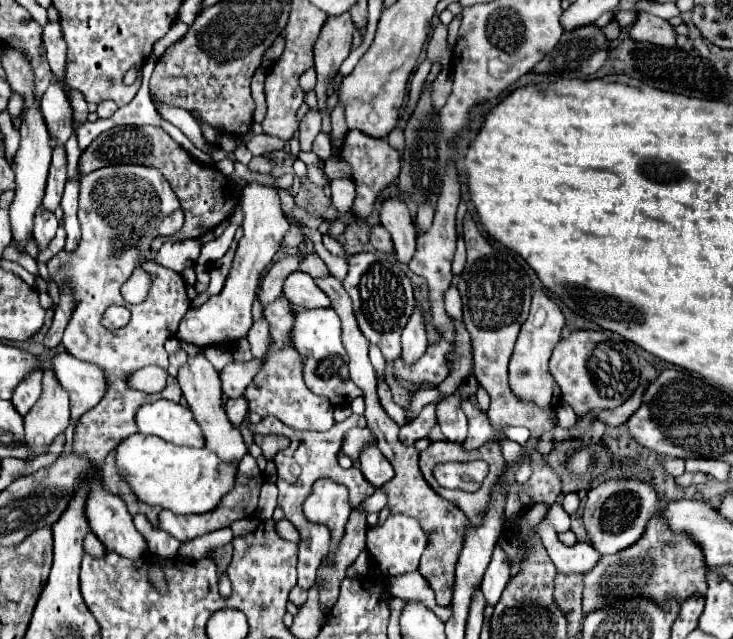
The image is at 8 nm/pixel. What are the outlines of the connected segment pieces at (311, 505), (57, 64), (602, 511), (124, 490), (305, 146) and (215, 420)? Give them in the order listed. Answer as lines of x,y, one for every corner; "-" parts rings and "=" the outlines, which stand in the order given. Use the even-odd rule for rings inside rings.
328,478
318,480
314,484
312,494
304,502
304,514
310,522
318,522
330,528
330,552
324,562
324,566
332,566
332,556
344,536
344,526
350,516
350,504
348,504
348,490
=
48,22
44,28
44,46
48,50
48,62
52,72
64,82
64,64
66,64
66,42
60,32
58,22
=
608,480
600,486
592,488
584,506
584,526
590,538
590,544
600,554
616,554
618,550
634,544
642,532
646,522
656,514
658,496
652,484
640,480
=
112,452
106,456
106,462
104,462
104,466
102,466
102,488
108,490
108,492
112,492
112,494
118,494
118,496
126,502
130,514
142,512
142,514
146,514
146,516
150,518
150,522
156,526
156,516
158,516
158,512
160,512
162,508
160,508
160,506
148,506
148,504
142,504
142,502
136,500
134,492
120,480
120,476
118,476
118,472
116,472
116,464
114,464
114,460
112,460
=
308,110
304,120
300,122
300,132
298,134
300,134
300,150
302,152
312,150
312,142
316,138
316,134
320,132
320,122
322,122
320,112
312,112
312,110
=
202,352
196,358
190,358
178,372
178,384
182,388
182,394
188,402
188,408
194,414
194,420
200,424
202,434
204,434
204,446
210,448
212,452
216,452
216,456
226,462
226,464
238,464
242,460
242,456
248,454
246,444
242,440
242,434
238,432
238,428
234,428
230,424
230,420
226,418
226,412
222,408
222,384
220,384
220,376
214,370
214,366
202,356

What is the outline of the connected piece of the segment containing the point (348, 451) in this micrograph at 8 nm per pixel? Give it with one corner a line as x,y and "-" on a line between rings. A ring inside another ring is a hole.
354,428
352,432
348,432
348,436
344,436
344,448
342,448
342,452
344,452
354,464
358,464
360,452
362,452
366,446
374,446
374,444
376,444
376,438
374,438
374,434
370,432
370,428

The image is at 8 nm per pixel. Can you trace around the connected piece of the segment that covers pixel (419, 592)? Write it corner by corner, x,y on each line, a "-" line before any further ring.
416,570
412,574
400,574
400,576
394,576
390,580
390,588
394,592
396,598
402,598
406,602
420,602
424,604
426,608
432,608
432,612
440,618
440,620
448,620
450,616
450,608
442,608
436,604
434,600
434,592
432,588
428,586
428,580

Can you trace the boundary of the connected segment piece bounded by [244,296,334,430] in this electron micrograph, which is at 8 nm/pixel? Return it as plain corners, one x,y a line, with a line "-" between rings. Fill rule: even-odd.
280,296
274,304
264,310
266,320
270,322
270,348
262,360
260,372
254,376
252,384
246,388
244,398
248,400
250,412
264,416
276,416
286,426
294,430
328,430
334,424
332,404
324,396
312,394
304,380
300,368
300,356
288,346
288,330
292,328
292,310
290,304

